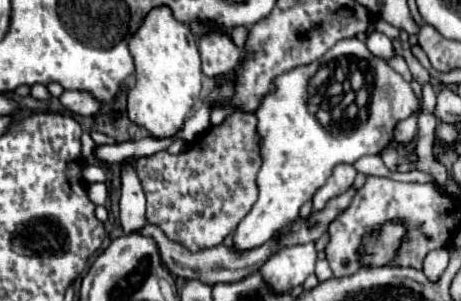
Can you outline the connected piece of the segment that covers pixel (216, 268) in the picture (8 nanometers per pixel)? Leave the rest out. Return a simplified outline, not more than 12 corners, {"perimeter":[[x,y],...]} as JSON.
{"perimeter":[[154,235],[162,261],[174,275],[206,285],[238,283],[276,253],[278,241],[232,253],[224,245],[190,251]]}

